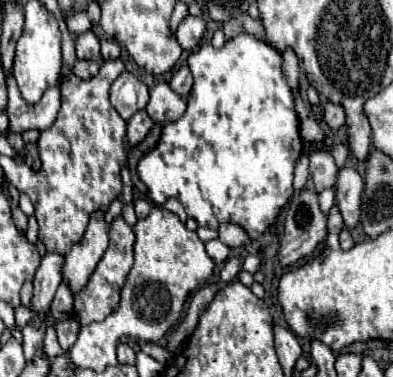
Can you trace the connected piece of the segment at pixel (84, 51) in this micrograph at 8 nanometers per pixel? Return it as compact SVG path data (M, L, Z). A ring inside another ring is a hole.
M86 32L82 36L76 36L76 56L84 60L96 60L102 62L100 56L100 40L94 32Z

